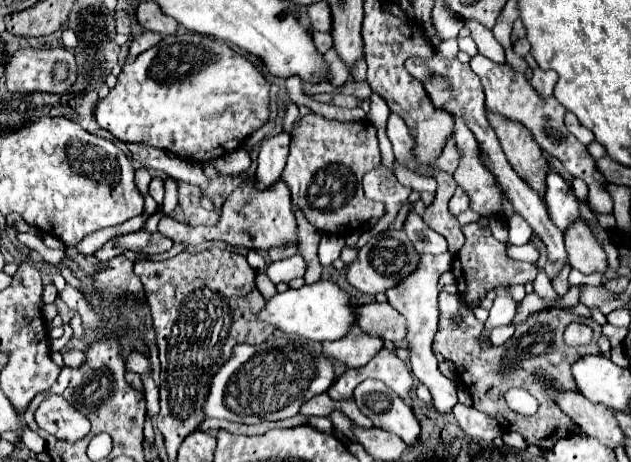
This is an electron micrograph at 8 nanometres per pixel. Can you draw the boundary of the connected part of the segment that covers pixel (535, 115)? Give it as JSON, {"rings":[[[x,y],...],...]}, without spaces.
{"rings":[[[475,55],[471,59],[471,69],[481,77],[481,83],[485,87],[485,95],[487,95],[487,109],[493,113],[499,113],[511,121],[523,123],[545,153],[549,153],[551,157],[557,157],[573,177],[579,177],[589,185],[587,201],[589,201],[591,209],[597,213],[613,213],[613,199],[607,193],[607,189],[603,187],[605,179],[599,175],[599,171],[595,171],[595,159],[587,153],[587,147],[583,143],[579,143],[567,131],[567,127],[563,123],[565,107],[561,103],[553,103],[553,99],[541,97],[531,87],[531,83],[521,73],[511,69],[511,65],[507,65],[507,63],[501,65],[501,63],[493,63],[491,59],[487,59],[483,55]]]}

